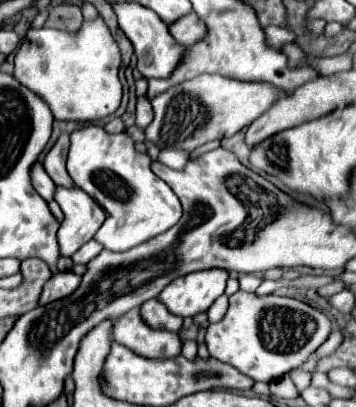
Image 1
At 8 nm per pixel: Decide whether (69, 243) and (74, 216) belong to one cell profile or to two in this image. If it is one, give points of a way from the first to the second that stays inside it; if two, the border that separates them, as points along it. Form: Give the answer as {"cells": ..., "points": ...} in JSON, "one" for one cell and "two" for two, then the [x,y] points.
{"cells":"one","points":[[71,230]]}

